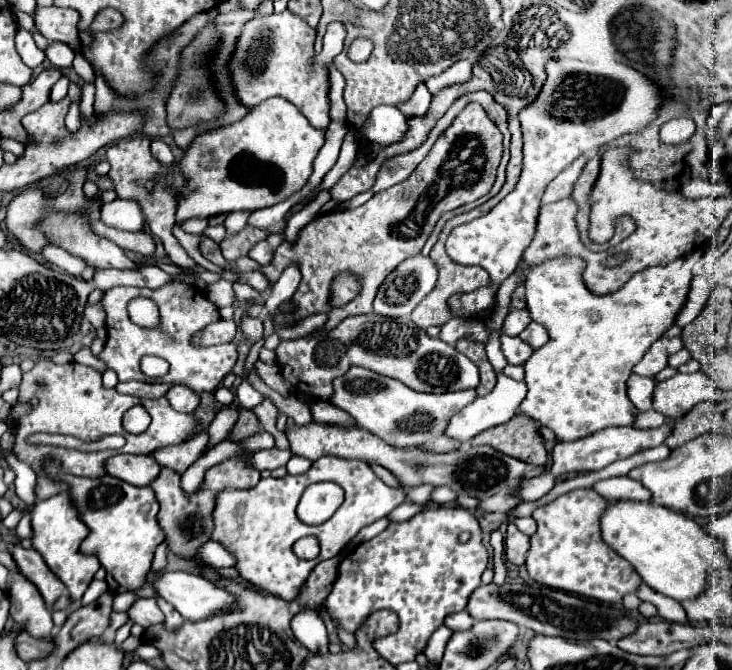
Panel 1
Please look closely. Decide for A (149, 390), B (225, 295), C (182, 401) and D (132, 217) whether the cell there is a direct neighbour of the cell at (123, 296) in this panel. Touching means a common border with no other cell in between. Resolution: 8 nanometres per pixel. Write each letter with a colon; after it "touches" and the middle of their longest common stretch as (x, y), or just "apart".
A: touches (145, 381)
B: touches (210, 300)
C: touches (187, 387)
D: apart

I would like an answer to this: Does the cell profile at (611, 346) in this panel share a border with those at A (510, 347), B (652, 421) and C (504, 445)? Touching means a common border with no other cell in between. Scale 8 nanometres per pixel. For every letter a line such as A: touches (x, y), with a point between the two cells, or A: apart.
A: touches (529, 358)
B: touches (636, 417)
C: touches (530, 418)

